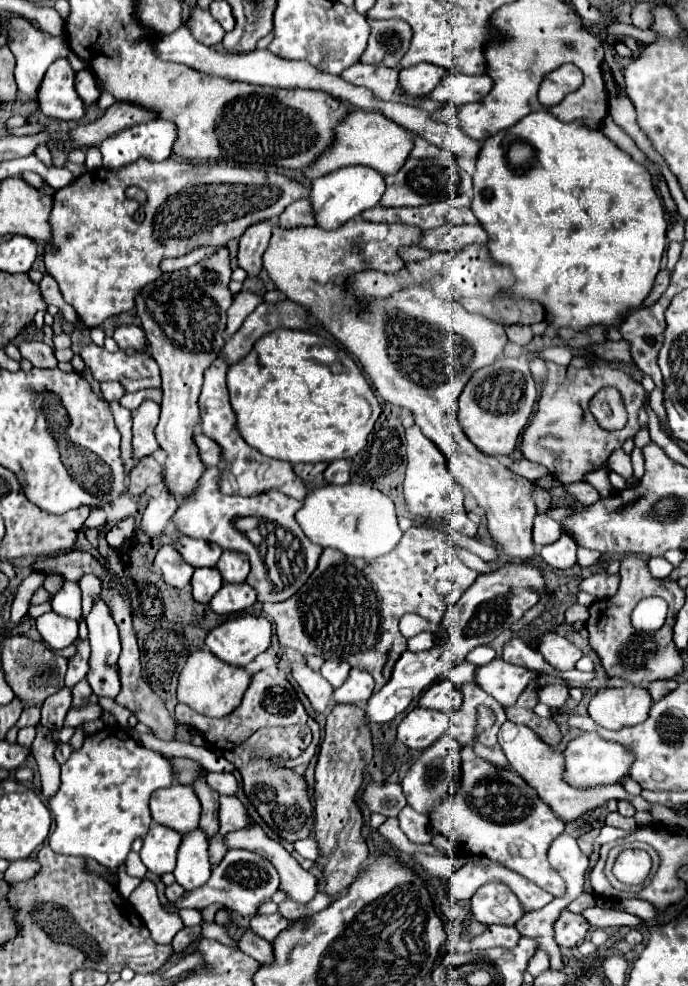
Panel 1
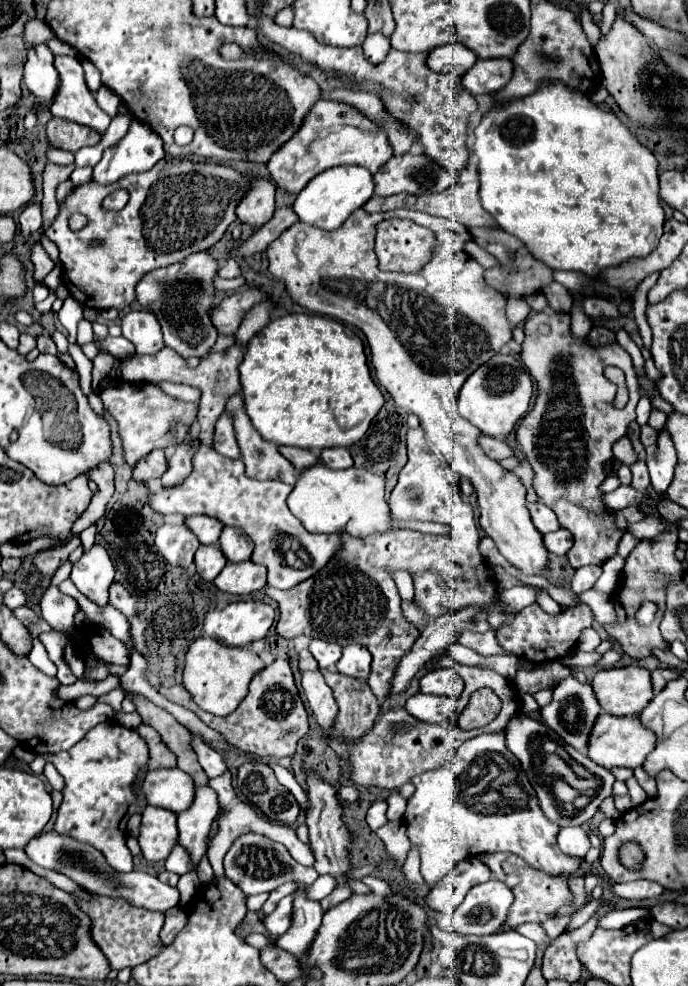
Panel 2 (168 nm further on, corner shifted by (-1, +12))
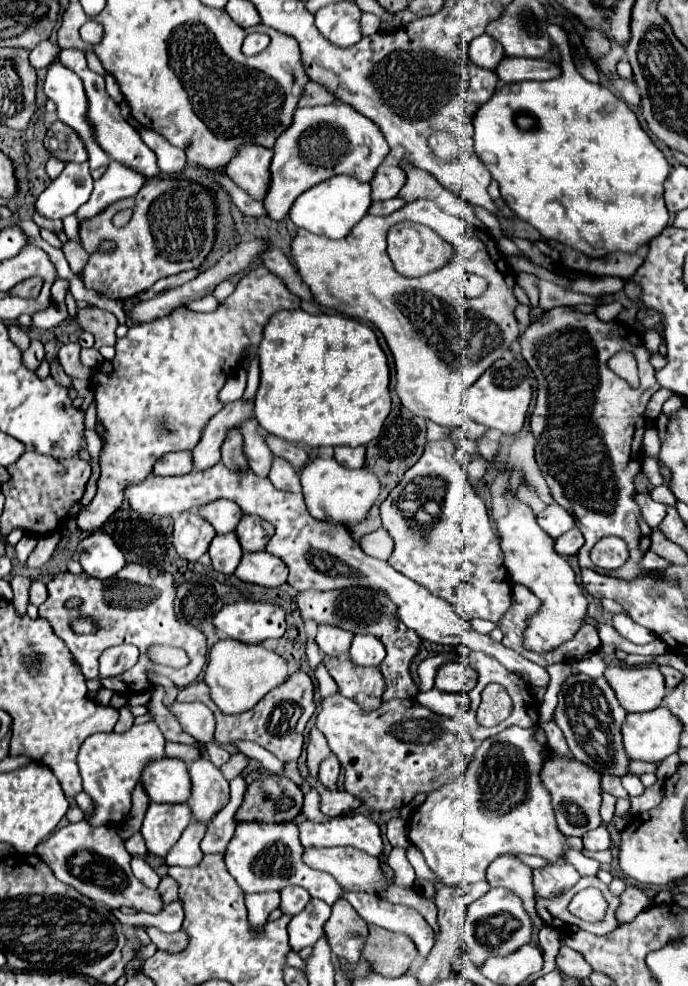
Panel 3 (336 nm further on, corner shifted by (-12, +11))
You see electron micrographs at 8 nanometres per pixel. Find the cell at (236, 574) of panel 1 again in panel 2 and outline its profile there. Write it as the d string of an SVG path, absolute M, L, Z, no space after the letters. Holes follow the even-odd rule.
M225 526L219 538L219 546L229 562L243 562L251 558L253 552L253 542L249 536L239 532L239 528Z

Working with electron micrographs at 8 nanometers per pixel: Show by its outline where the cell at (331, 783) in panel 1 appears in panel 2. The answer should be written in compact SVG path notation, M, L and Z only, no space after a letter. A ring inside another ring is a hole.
M329 668L321 670L321 674L333 690L339 706L335 732L349 740L361 738L379 716L379 702L369 684L363 680L351 680L351 676L343 676L337 670Z

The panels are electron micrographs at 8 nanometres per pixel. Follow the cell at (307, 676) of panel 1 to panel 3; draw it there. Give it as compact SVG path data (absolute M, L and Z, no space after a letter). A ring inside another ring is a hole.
M334 693L330 697L322 697L322 711L318 713L316 727L324 733L332 753L338 757L344 769L344 789L360 797L364 801L364 807L376 811L408 805L416 793L430 793L438 789L438 785L460 777L476 751L470 731L458 719L434 715L426 707L418 705L416 699L392 699L382 703L380 709L366 713L352 699L344 697L342 693Z

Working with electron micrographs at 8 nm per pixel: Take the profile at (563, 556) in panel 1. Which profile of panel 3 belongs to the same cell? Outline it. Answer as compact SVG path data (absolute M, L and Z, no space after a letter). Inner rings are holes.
M574 527L574 529L566 531L564 535L560 535L560 537L556 539L554 549L556 549L560 555L576 555L582 545L584 545L584 537L582 537L582 533Z

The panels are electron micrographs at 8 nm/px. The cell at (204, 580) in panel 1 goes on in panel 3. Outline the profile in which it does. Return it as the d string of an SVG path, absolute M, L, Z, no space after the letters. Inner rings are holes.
M228 533L224 537L214 537L210 543L210 559L216 571L232 575L242 559L242 549L236 539L236 533Z

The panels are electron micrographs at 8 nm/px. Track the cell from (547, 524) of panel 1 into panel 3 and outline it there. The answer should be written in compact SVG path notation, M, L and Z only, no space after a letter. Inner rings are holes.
M552 503L542 513L538 513L538 525L552 539L556 539L558 535L562 535L562 533L566 533L568 529L574 527L574 517L564 507L560 507L558 503Z

